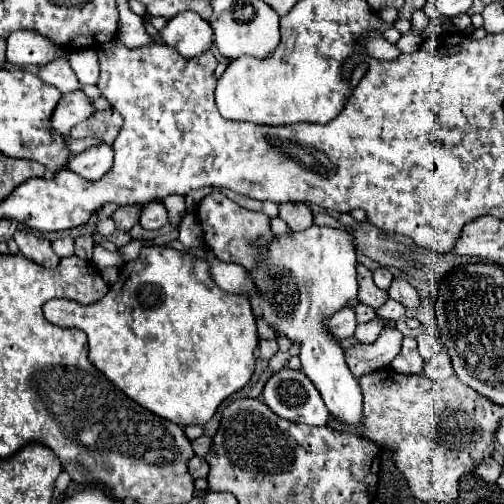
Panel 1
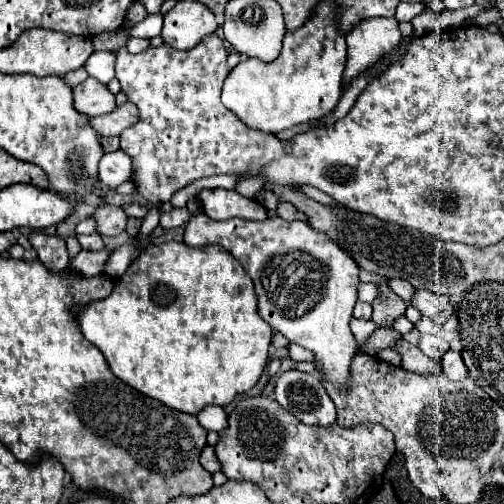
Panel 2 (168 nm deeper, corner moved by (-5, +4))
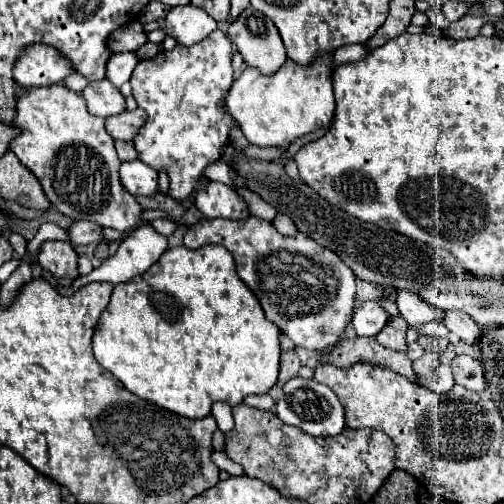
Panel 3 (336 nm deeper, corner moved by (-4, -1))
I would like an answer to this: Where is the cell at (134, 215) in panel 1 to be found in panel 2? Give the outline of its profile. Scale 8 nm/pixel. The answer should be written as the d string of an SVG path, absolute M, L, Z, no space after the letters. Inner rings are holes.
M99 205L97 211L93 213L95 225L97 225L97 233L99 235L119 235L125 231L125 223L127 223L127 215L121 207L115 205Z

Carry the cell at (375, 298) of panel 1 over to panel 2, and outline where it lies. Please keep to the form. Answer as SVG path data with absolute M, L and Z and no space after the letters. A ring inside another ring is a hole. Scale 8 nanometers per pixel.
M379 283L379 289L381 289L381 295L373 301L373 321L379 325L379 327L389 327L393 325L393 321L401 315L405 315L405 309L407 305L403 303L401 297L397 297L389 285L385 283Z

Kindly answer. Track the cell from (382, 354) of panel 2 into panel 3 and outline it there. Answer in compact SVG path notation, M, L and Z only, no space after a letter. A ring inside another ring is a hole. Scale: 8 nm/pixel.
M344 336L334 348L320 356L320 364L332 366L350 366L352 362L368 362L372 366L384 366L398 374L404 374L408 380L416 382L412 372L412 360L406 352L396 352L380 346L376 338L368 336Z

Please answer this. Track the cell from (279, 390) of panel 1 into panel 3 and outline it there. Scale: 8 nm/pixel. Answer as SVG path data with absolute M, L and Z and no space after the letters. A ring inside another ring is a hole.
M296 376L284 384L282 392L282 398L276 402L276 416L280 416L284 424L298 426L310 436L336 436L346 428L344 408L340 406L336 394L328 386L316 382L314 378L306 380Z

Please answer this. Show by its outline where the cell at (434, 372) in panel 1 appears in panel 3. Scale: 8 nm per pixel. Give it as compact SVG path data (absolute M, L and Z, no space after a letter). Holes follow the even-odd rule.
M456 356L452 360L452 374L454 374L454 382L462 384L468 390L480 392L486 388L484 382L484 370L482 370L482 362L472 358L472 356Z

